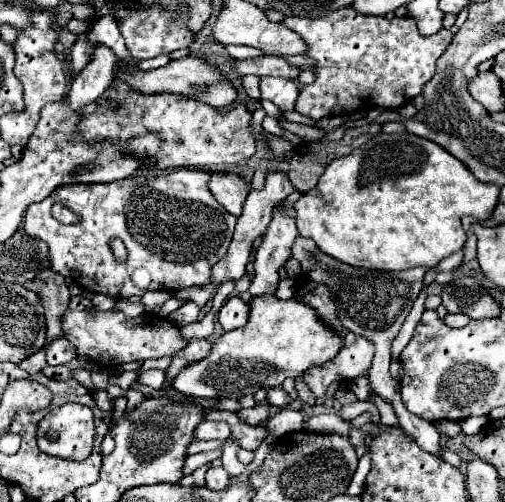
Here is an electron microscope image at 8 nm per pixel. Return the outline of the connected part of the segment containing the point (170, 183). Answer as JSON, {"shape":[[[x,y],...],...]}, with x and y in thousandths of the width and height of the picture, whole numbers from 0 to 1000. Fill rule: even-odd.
{"shape":[[[343,337],[335,349],[271,349],[224,365],[168,365],[168,369],[129,369],[113,373],[93,396],[65,404],[53,416],[46,456],[97,488],[101,536],[125,552],[145,556],[172,580],[208,584],[232,596],[251,596],[259,588],[283,588],[287,580],[354,580],[382,568],[410,568],[418,560],[418,532],[450,504],[457,468],[465,456],[469,432],[457,428],[410,376],[414,345],[410,341],[374,341]],[[105,404],[125,404],[152,428],[152,444],[125,452],[101,432]],[[240,476],[251,492],[251,524],[228,520],[216,480]],[[283,536],[295,548],[287,564],[267,560],[267,544]]]}

